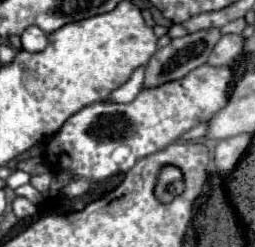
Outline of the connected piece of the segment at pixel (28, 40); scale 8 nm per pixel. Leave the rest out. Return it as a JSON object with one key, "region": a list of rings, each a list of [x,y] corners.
{"region":[[[29,26],[21,36],[21,42],[27,52],[41,52],[47,46],[47,36],[41,30],[37,30],[37,26]]]}

